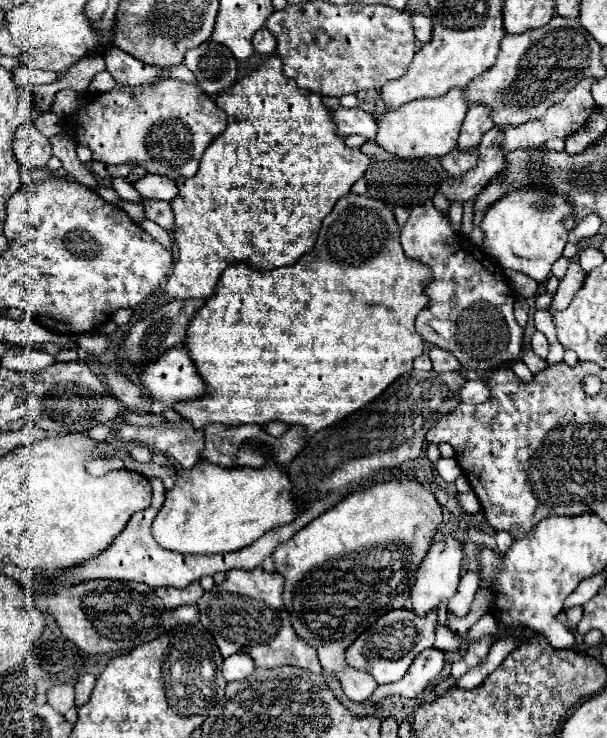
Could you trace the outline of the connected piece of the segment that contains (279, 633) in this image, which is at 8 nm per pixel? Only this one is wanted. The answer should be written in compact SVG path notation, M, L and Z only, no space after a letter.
M260 568L252 572L232 570L226 572L226 580L212 590L208 590L198 600L200 624L214 636L222 656L232 654L250 654L258 668L276 668L276 666L298 666L312 672L322 672L322 666L316 658L316 650L308 646L292 630L288 612L282 606L282 578L280 574L266 574Z

